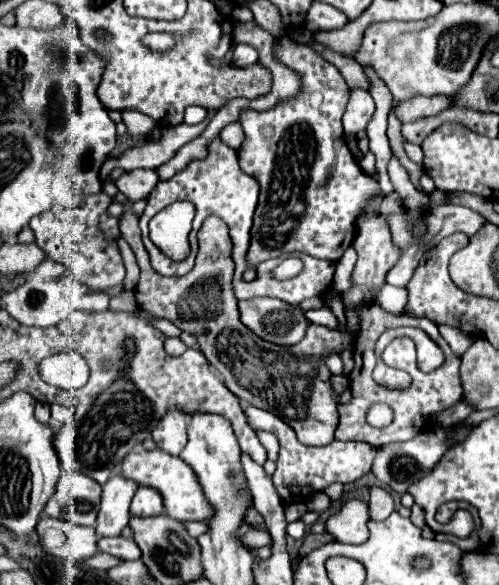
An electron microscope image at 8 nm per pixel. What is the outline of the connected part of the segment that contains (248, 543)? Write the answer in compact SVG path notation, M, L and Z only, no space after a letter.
M248 532L248 534L242 538L242 544L244 544L248 550L256 550L256 548L268 546L268 544L270 544L270 536L266 536L266 532Z

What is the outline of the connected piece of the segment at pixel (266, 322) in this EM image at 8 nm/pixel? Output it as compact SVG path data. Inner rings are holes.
M278 298L240 300L240 320L262 340L274 344L296 344L306 334L310 322L298 306L286 304Z

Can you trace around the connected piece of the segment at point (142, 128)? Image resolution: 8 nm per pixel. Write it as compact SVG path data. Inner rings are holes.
M122 112L122 120L128 126L128 132L132 136L144 136L152 130L152 120L146 114L138 114L138 112Z

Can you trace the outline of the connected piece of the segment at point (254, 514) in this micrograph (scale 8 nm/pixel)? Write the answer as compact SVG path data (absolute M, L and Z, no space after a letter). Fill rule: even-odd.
M250 506L244 512L244 524L248 524L252 530L266 530L266 522L264 522L262 514L258 510L254 510L254 506Z

